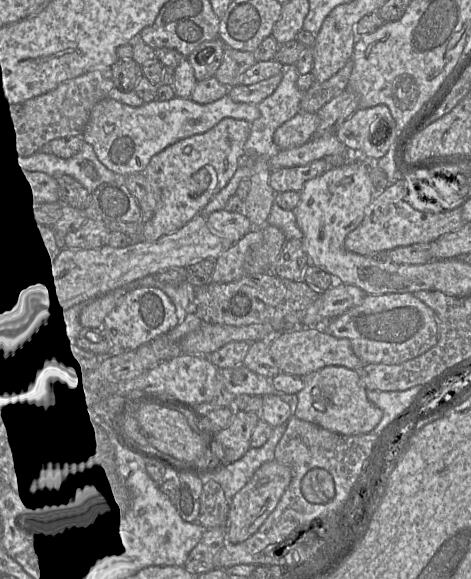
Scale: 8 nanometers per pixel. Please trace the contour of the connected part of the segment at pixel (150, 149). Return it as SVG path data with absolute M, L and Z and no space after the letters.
M228 95L209 104L176 96L167 101L155 99L137 107L107 97L92 108L82 136L106 168L126 176L143 172L155 154L181 139L208 131L224 118L243 119L252 124L259 115L256 104L234 102Z

